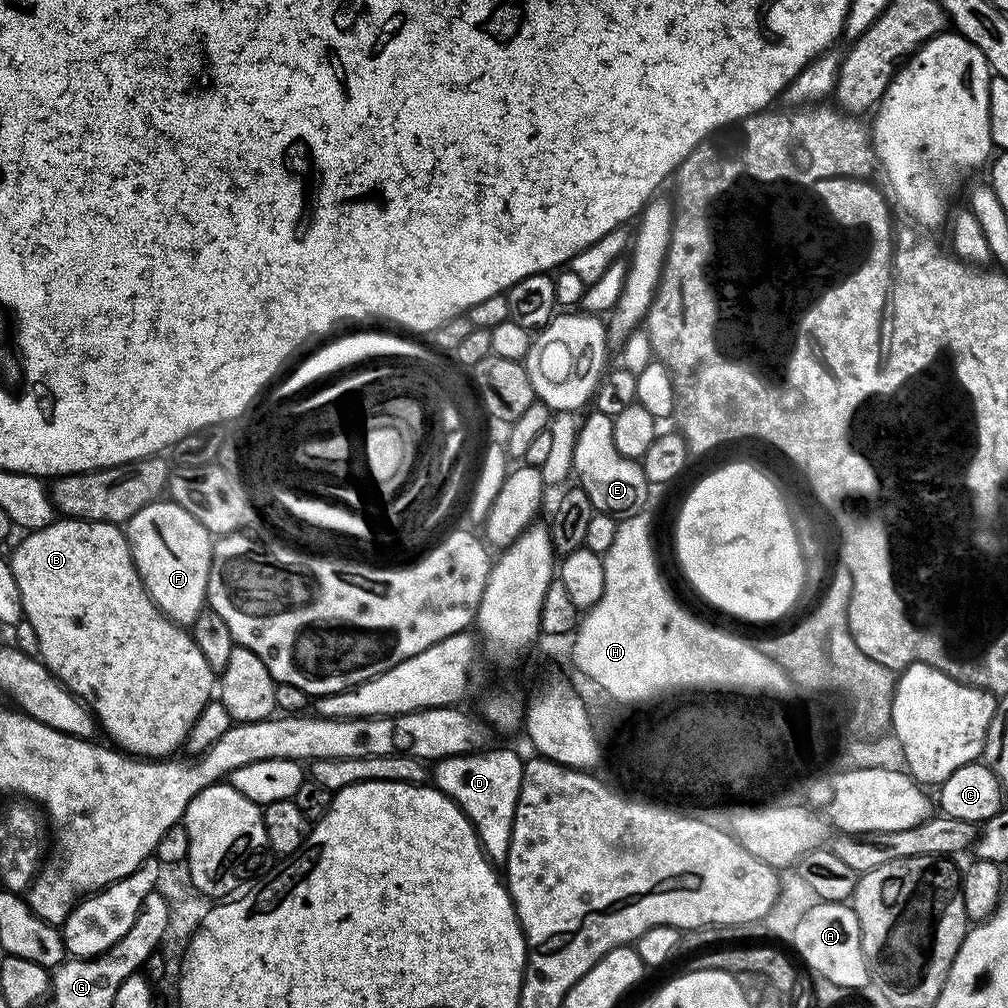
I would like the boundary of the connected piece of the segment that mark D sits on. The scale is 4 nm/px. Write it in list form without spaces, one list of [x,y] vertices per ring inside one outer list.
[[[495,748],[437,760],[430,776],[435,787],[460,805],[461,810],[467,814],[468,821],[475,826],[476,835],[479,836],[480,843],[484,845],[489,857],[499,862],[508,855],[508,840],[512,836],[516,804],[520,800],[525,761],[520,760],[519,754],[512,748]]]

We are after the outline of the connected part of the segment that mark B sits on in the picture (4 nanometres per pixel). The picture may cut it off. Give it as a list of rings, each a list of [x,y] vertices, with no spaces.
[[[56,518],[45,528],[29,531],[28,536],[17,548],[10,552],[10,567],[14,574],[14,582],[18,586],[20,601],[24,607],[23,619],[28,620],[37,635],[39,659],[56,675],[64,687],[69,688],[75,696],[79,696],[96,717],[102,732],[109,736],[117,749],[137,758],[168,758],[173,755],[176,747],[183,745],[188,739],[188,732],[194,726],[198,714],[206,707],[214,696],[214,673],[210,662],[206,662],[202,650],[193,642],[191,635],[181,625],[172,623],[160,607],[152,601],[148,589],[132,561],[132,551],[128,549],[128,537],[115,524],[106,522],[90,522],[89,520],[73,520]]]

